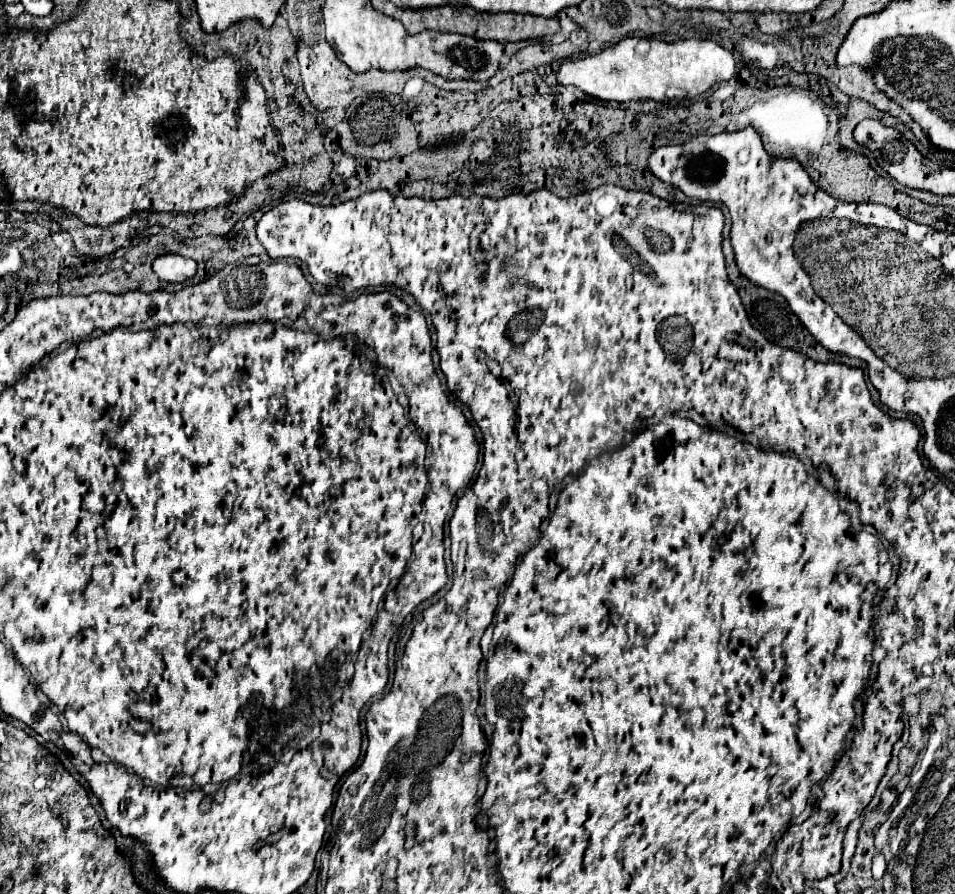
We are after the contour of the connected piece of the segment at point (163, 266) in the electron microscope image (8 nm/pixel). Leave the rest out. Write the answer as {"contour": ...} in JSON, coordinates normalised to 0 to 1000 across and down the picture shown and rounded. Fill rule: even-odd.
{"contour":[[[171,284],[162,289],[160,304],[166,309],[166,313],[187,318],[200,313],[206,306],[206,295],[200,289],[192,289],[185,284]]]}

